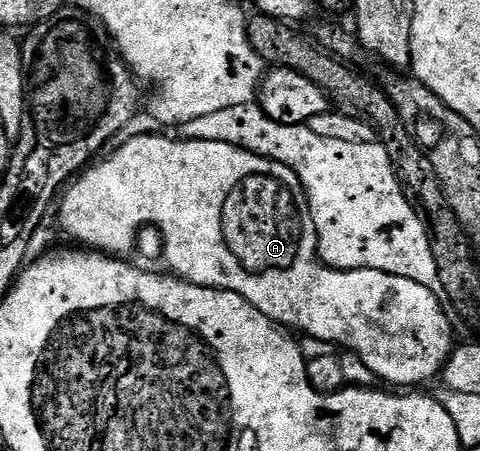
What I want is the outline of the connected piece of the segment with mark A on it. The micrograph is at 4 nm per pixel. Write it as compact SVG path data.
M165 135L137 136L124 139L120 143L120 148L108 160L88 167L62 193L61 203L58 205L60 208L59 210L57 208L57 224L62 235L64 237L67 235L71 240L76 240L79 243L76 245L82 246L84 249L119 258L127 254L123 252L134 250L135 235L138 234L139 228L145 227L146 224L152 224L153 227L163 231L163 256L167 259L168 266L171 267L168 269L179 279L188 280L190 284L200 284L206 288L220 288L226 292L241 294L254 308L261 310L261 314L265 314L284 329L296 328L299 332L308 332L315 340L324 340L327 344L340 344L341 347L347 348L343 350L359 356L361 362L365 362L365 366L369 366L369 370L373 370L375 377L387 383L384 385L423 384L426 380L433 379L434 376L436 379L442 373L443 365L446 364L453 351L451 324L447 321L446 314L443 313L444 301L440 297L434 296L429 290L425 290L425 286L417 286L417 282L413 282L409 278L385 274L381 270L341 272L338 268L328 268L323 259L319 257L319 239L317 238L317 230L313 226L307 195L297 178L297 174L293 174L293 170L289 170L289 166L225 142L201 142L200 140L184 140L182 138L170 140Z

